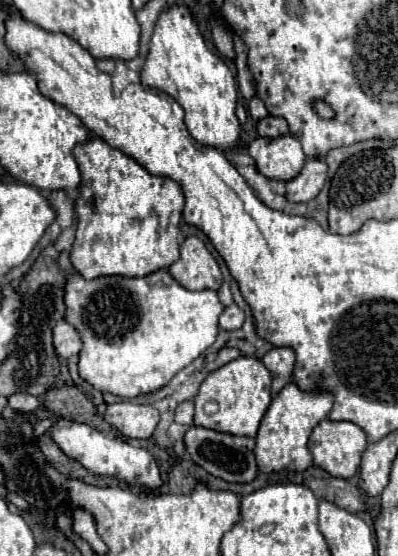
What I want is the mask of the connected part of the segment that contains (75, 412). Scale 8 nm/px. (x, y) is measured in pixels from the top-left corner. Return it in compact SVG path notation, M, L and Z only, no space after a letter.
M64 386L64 388L52 388L44 396L46 406L52 410L54 416L62 416L74 422L84 422L108 436L120 438L120 434L104 422L104 416L98 414L94 402L76 386Z

